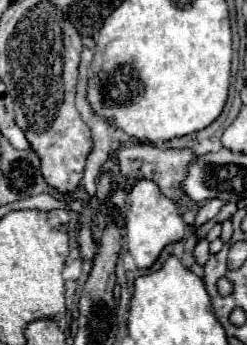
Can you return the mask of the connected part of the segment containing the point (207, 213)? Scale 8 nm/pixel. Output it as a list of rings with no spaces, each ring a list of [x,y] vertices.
[[[210,199],[210,201],[206,201],[206,205],[198,211],[198,215],[196,215],[196,219],[194,219],[195,229],[199,228],[200,225],[204,225],[206,221],[210,221],[212,217],[216,217],[218,211],[222,209],[222,205],[224,205],[224,201],[220,201],[220,199]]]

